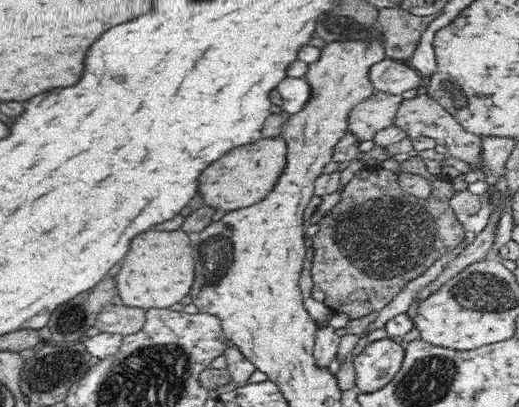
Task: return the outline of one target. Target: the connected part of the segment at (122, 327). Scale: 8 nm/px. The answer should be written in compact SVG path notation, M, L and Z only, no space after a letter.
M107 304L101 308L95 324L101 332L127 336L137 333L145 323L144 309Z

